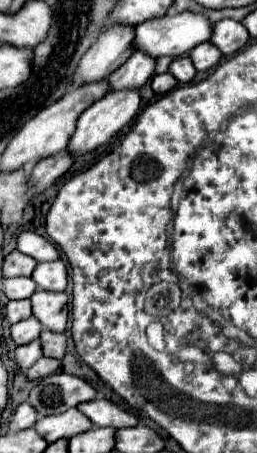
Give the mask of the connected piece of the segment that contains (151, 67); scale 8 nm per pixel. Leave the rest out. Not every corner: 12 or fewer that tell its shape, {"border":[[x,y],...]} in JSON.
{"border":[[139,51],[107,79],[109,93],[141,89],[155,59]]}

